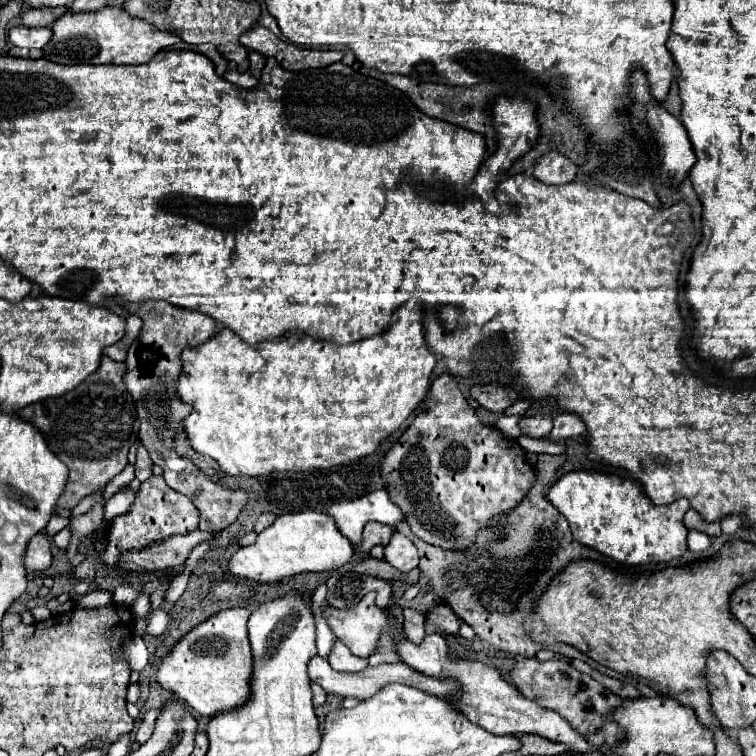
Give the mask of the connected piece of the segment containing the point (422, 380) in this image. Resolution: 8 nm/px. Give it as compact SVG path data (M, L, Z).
M412 299L410 303L404 303L402 307L398 307L394 311L394 317L392 317L386 331L382 331L380 335L374 335L370 339L350 343L350 345L334 345L330 341L314 341L314 339L310 339L308 335L302 335L302 333L300 335L298 333L287 333L278 339L264 341L250 347L244 341L240 341L234 335L234 331L222 329L220 333L216 333L214 337L210 337L202 345L188 347L186 351L182 351L182 373L176 379L176 393L184 403L192 405L192 413L182 421L186 437L188 437L188 441L190 441L190 445L196 453L212 457L228 475L256 477L256 475L268 475L272 471L326 469L326 467L334 467L334 465L346 465L346 463L350 463L358 457L370 455L378 449L382 439L386 439L390 433L394 433L410 417L410 413L418 407L418 403L428 393L428 387L430 387L428 379L430 379L432 369L436 365L436 357L428 351L426 343L422 345L422 337L424 337L422 309L420 309L420 303L416 299Z

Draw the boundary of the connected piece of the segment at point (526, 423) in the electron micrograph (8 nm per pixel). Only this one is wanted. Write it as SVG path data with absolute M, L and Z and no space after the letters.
M536 415L536 417L522 417L520 419L520 429L524 435L528 437L546 437L550 433L552 427L552 419L544 417L544 415Z

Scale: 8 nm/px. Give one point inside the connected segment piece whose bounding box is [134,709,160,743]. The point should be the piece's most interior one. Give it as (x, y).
(146, 726)

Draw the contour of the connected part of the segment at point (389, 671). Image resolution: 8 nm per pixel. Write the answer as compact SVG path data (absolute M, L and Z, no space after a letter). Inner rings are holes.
M316 655L310 659L308 663L308 677L312 683L318 683L328 695L338 695L338 697L354 697L354 699L368 699L368 695L374 695L380 687L388 685L388 683L402 683L402 685L408 685L408 687L418 687L420 691L426 691L430 695L436 695L436 697L446 697L446 695L452 695L458 691L458 683L450 681L450 679L444 679L444 681L438 681L438 679L430 679L410 667L406 667L404 663L392 663L392 665L378 665L378 667L366 667L358 673L342 673L342 671L336 671L330 667L330 663Z

